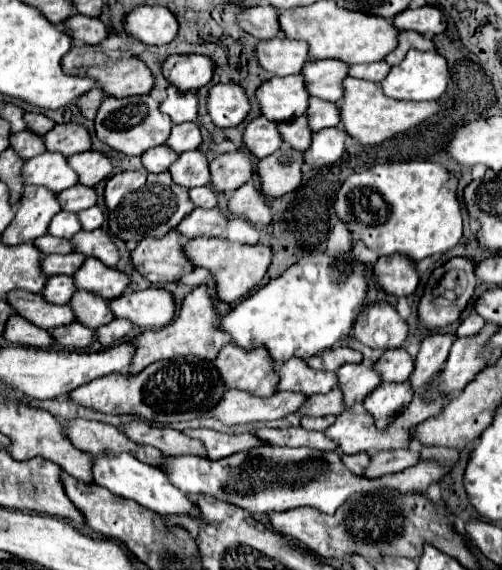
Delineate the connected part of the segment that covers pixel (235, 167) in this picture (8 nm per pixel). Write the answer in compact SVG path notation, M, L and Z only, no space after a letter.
M246 151L222 153L210 163L212 187L220 193L228 193L248 183L252 177L252 161Z

